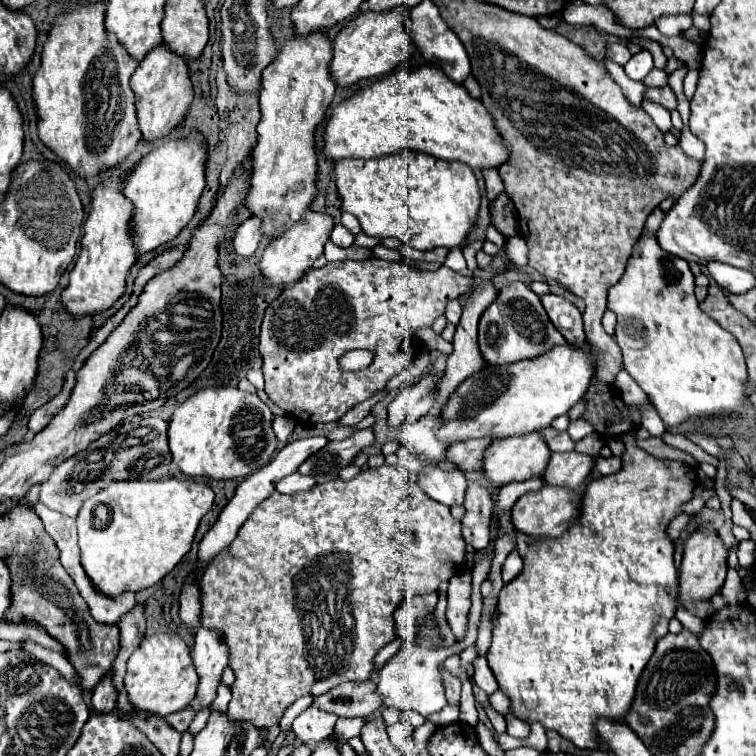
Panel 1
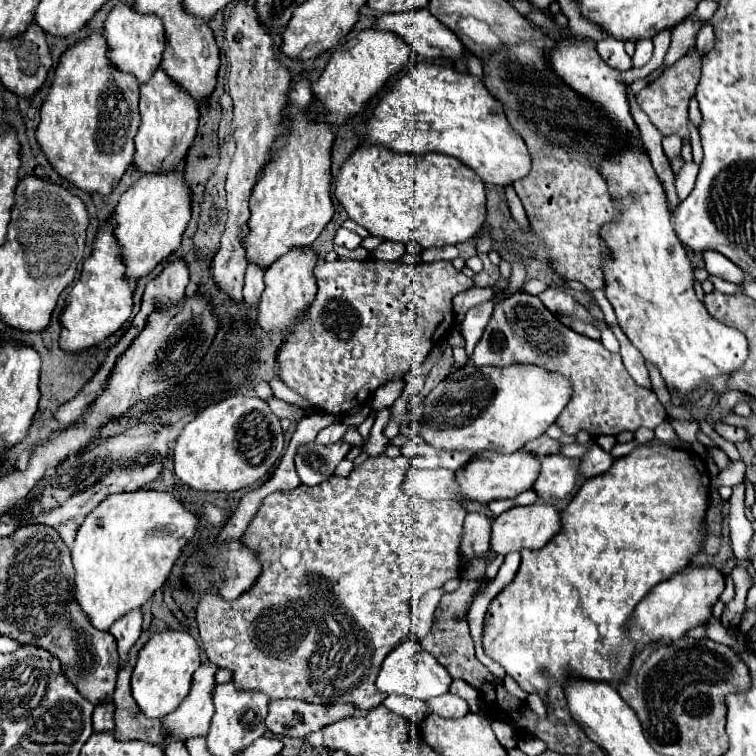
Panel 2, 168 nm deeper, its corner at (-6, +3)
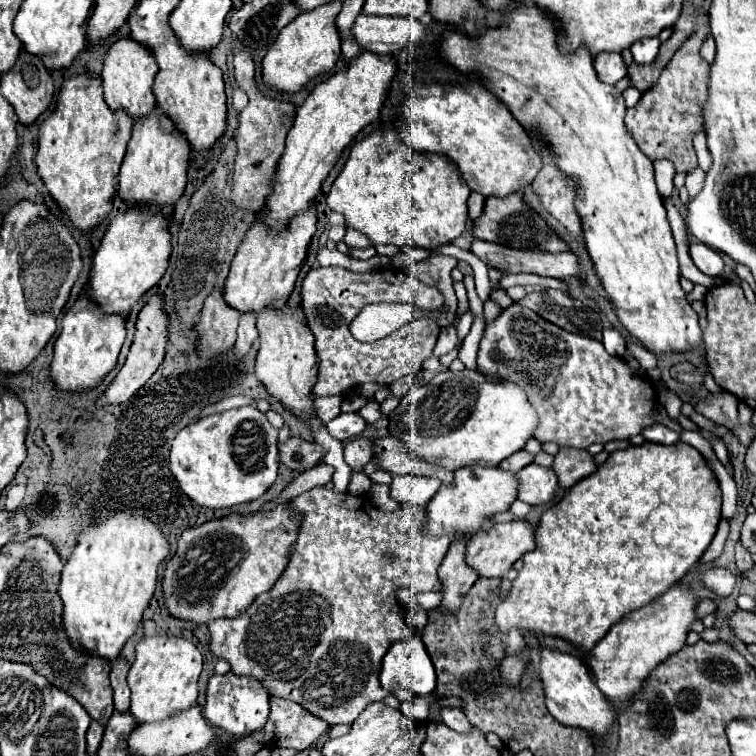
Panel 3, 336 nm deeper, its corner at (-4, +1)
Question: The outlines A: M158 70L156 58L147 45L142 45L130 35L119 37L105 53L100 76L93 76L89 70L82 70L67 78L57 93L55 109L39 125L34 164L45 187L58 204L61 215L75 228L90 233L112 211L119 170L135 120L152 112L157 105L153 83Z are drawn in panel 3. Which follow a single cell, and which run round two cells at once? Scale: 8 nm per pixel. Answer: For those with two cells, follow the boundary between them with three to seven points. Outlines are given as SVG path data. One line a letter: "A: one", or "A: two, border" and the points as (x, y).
A: two, border (100, 75), (101, 88), (107, 104), (114, 109), (121, 107), (134, 120)

